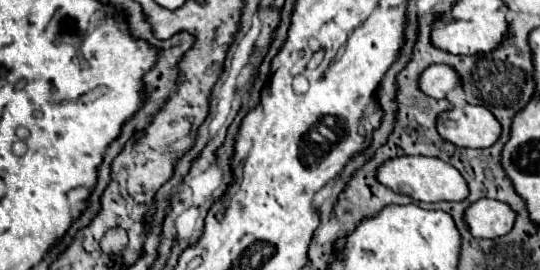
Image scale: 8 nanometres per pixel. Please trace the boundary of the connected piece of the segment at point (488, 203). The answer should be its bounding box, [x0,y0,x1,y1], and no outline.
[463,198,515,238]

